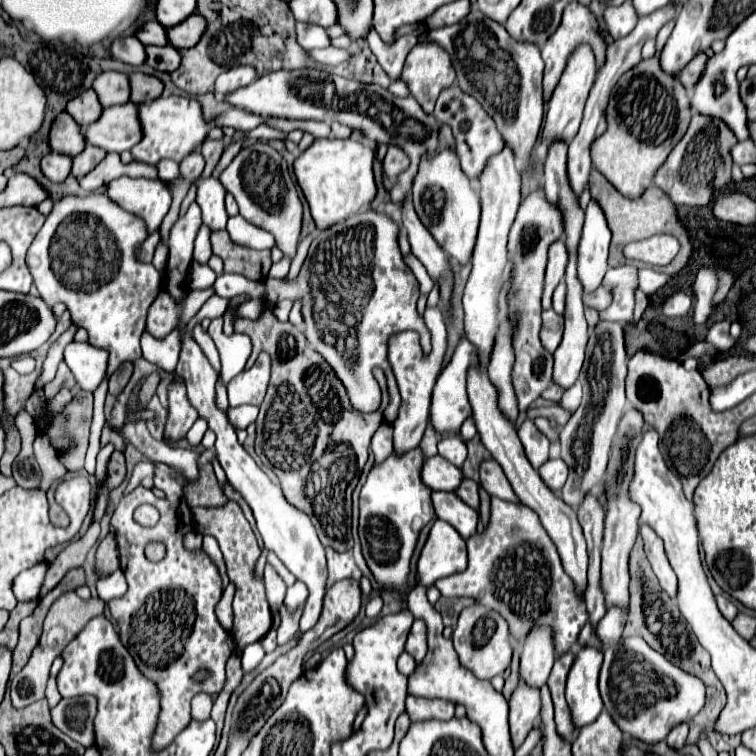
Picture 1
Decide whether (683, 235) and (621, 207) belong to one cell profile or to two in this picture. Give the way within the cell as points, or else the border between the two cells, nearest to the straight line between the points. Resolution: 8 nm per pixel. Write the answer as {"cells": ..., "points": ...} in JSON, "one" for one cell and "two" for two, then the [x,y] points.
{"cells":"one","points":[[662,215]]}

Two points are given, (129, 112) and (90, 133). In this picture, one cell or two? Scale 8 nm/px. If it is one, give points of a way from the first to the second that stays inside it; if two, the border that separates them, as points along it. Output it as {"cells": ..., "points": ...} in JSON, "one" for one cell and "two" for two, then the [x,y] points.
{"cells":"one","points":[[109,119]]}

